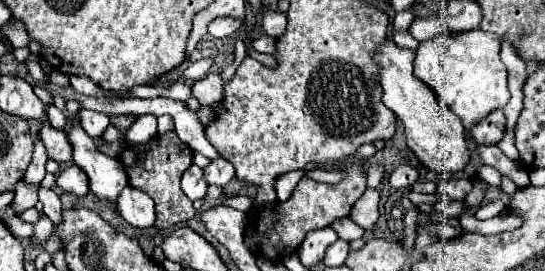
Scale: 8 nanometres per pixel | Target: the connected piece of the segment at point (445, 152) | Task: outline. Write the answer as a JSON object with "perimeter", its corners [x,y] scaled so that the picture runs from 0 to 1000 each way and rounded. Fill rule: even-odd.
{"perimeter":[[[717,144],[695,173],[688,218],[699,240],[699,314],[703,314],[703,380],[736,439],[747,498],[750,550],[765,587],[794,631],[806,638],[842,638],[864,594],[864,565],[853,528],[853,476],[839,424],[813,402],[802,380],[798,343],[758,277],[758,188],[732,181]]]}

